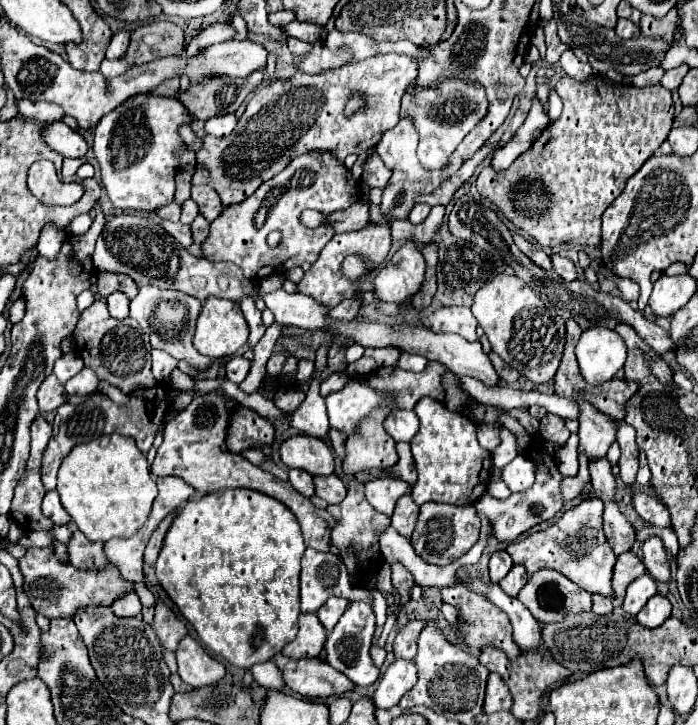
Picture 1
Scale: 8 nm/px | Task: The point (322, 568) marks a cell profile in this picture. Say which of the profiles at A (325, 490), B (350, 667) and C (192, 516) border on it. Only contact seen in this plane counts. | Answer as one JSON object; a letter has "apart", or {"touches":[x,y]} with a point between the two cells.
{"A":"apart","B":{"touches":[370,604]},"C":{"touches":[299,580]}}

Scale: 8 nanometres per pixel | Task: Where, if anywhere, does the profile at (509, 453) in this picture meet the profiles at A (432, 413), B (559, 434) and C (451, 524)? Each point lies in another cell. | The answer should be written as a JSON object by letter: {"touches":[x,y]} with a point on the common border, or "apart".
{"A":{"touches":[492,461]},"B":"apart","C":"apart"}

